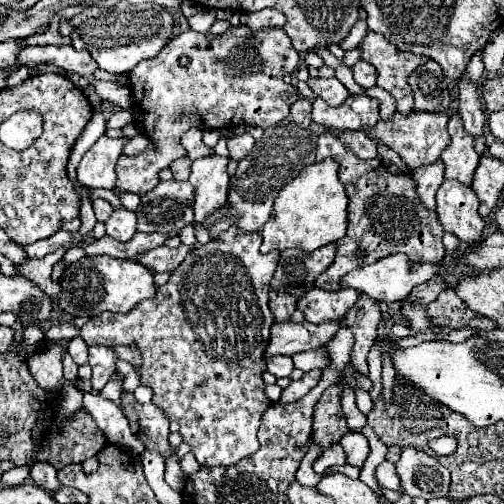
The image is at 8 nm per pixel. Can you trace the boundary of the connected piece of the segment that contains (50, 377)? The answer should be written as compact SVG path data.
M52 345L42 353L34 353L28 359L30 373L38 381L42 389L60 391L64 385L62 377L62 357L66 353L66 345Z

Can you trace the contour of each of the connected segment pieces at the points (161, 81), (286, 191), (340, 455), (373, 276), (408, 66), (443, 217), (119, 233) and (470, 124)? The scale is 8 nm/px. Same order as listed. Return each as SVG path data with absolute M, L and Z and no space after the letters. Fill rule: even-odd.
M246 25L230 27L222 35L210 35L210 33L196 33L186 31L178 37L170 39L166 47L154 57L143 60L128 73L132 93L136 99L136 107L142 109L140 127L144 133L156 143L156 149L146 149L142 155L124 155L116 163L116 189L128 191L136 195L146 195L158 185L158 171L168 167L174 159L184 157L186 151L180 145L180 137L186 133L186 129L198 127L198 129L234 129L236 125L252 125L252 127L270 127L278 121L284 121L290 113L290 107L294 101L298 101L298 91L292 85L284 83L286 73L294 73L298 69L298 51L292 47L290 37L282 29L260 29L258 33L250 33ZM186 55L190 57L188 67L180 67L178 59ZM146 105L156 105L156 113L150 111Z
M326 159L322 163L312 163L300 171L300 175L282 187L278 199L274 201L272 215L260 229L262 253L284 251L298 247L302 251L316 251L328 243L336 243L346 235L348 225L348 197L344 185L338 181L338 163Z
M332 443L328 449L324 449L324 453L314 463L314 471L322 475L324 469L332 465L346 465L346 453L340 443Z
M396 253L396 255L376 261L372 265L366 265L366 267L360 267L360 269L348 273L342 279L342 287L352 287L352 289L362 291L384 303L398 303L398 301L404 301L416 285L426 283L430 277L436 277L436 275L438 275L438 265L416 263L410 257L406 257L404 253Z
M374 31L366 33L358 49L362 53L362 59L378 69L378 87L386 89L396 99L396 109L402 115L410 115L412 95L410 85L406 83L408 73L414 71L418 65L426 63L426 57L398 51L390 41Z
M444 181L436 195L436 213L442 229L446 233L454 233L460 241L470 247L478 247L482 243L484 219L478 215L478 197L472 187L466 187L458 181Z
M126 209L114 211L114 215L106 221L106 235L110 235L116 241L130 241L136 233L136 215Z
M460 79L460 105L458 105L458 115L462 119L462 127L466 129L466 133L470 133L474 137L474 147L476 151L482 155L486 149L486 139L484 139L484 109L480 103L480 91L476 83L464 81Z

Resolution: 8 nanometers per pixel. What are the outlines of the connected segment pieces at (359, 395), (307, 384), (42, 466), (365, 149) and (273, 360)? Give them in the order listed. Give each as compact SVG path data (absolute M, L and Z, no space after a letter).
M356 385L354 393L356 393L356 405L358 405L358 409L360 409L364 415L366 415L366 413L370 413L370 411L372 411L372 407L374 407L374 403L372 403L372 399L370 399L368 391L364 391L360 385Z
M314 369L304 373L304 377L300 381L292 381L286 389L282 389L282 397L280 403L290 403L290 401L298 401L302 399L322 377L322 369Z
M34 463L30 467L30 479L34 479L34 483L46 491L56 491L60 487L58 477L56 477L56 469L50 467L48 463Z
M332 131L340 137L340 141L352 149L358 157L362 159L376 159L378 157L378 145L368 139L364 133L358 133L358 131Z
M286 355L268 357L268 371L270 371L272 375L276 375L276 377L288 377L292 369L294 369L292 357L286 357Z

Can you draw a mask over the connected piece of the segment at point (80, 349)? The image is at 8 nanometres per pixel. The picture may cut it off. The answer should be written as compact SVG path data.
M74 337L70 343L68 343L68 353L72 357L72 361L76 365L84 365L88 363L88 345L82 341L82 337Z

